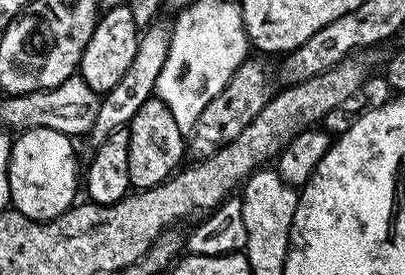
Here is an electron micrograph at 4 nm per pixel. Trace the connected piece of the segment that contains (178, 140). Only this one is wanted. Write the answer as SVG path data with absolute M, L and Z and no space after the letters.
M158 96L149 97L136 111L129 123L130 138L128 139L128 179L135 190L145 191L156 187L174 176L183 164L182 153L187 152L188 141L176 127L176 119L172 119L172 111Z

